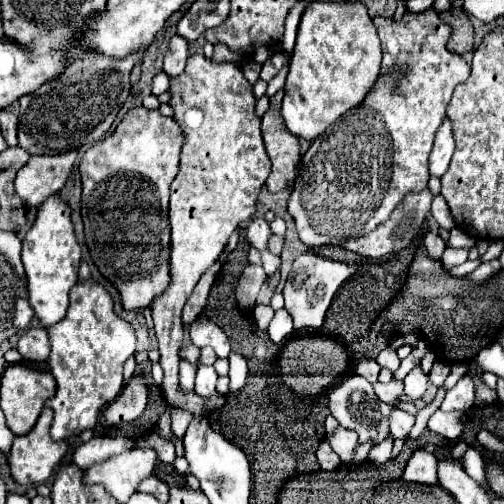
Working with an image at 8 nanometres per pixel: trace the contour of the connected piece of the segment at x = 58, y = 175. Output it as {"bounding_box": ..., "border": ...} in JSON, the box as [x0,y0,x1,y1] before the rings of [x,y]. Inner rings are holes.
{"bounding_box":[15,150,76,206],"border":[[[76,150],[55,156],[31,156],[17,172],[15,192],[27,206],[39,206],[47,196],[57,194],[65,186],[76,159]]]}

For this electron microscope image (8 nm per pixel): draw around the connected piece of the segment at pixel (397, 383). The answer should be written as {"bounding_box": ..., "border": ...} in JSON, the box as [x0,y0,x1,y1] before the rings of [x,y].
{"bounding_box":[373,380,405,406],"border":[[[391,380],[389,384],[379,384],[379,382],[375,382],[373,384],[373,388],[375,388],[375,394],[379,396],[379,400],[381,402],[387,402],[387,404],[391,404],[391,406],[395,406],[399,400],[401,400],[401,396],[405,394],[403,392],[403,380]]]}

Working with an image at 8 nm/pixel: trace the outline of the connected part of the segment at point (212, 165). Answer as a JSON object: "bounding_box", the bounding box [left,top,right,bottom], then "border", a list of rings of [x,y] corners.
{"bounding_box":[151,54,271,414],"border":[[[191,54],[185,72],[169,78],[167,92],[171,96],[169,106],[183,128],[185,142],[181,148],[179,174],[171,182],[171,282],[163,294],[153,298],[151,310],[159,340],[159,364],[165,372],[161,384],[165,400],[171,408],[181,406],[193,414],[201,414],[209,410],[205,398],[195,392],[183,394],[179,390],[179,350],[183,344],[181,312],[201,276],[223,254],[229,236],[243,224],[255,220],[257,196],[269,176],[271,158],[265,152],[261,118],[255,114],[257,98],[253,94],[253,86],[233,62],[215,64],[203,54]]]}

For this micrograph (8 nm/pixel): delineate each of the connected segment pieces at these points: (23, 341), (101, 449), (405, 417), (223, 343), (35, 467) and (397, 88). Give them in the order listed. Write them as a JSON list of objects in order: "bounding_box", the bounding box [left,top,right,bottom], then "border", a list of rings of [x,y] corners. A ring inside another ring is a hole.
[{"bounding_box":[17,328,49,362],"border":[[[29,328],[21,334],[17,342],[17,350],[25,360],[43,362],[49,356],[49,338],[45,328]]]},{"bounding_box":[73,436,135,470],"border":[[[117,436],[117,438],[91,438],[89,442],[81,444],[73,454],[73,464],[87,470],[93,464],[99,464],[101,458],[113,458],[115,454],[121,454],[125,450],[131,450],[135,446],[133,438]]]},{"bounding_box":[389,408,415,440],"border":[[[395,408],[391,412],[389,422],[391,422],[391,434],[395,434],[395,438],[399,440],[399,438],[405,438],[409,434],[409,430],[411,430],[411,426],[415,422],[415,416],[401,410],[401,408]]]},{"bounding_box":[191,320,231,358],"border":[[[195,320],[191,324],[191,340],[197,346],[211,346],[219,358],[227,358],[231,352],[231,344],[227,334],[213,322]]]},{"bounding_box":[9,408,69,484],"border":[[[43,408],[37,424],[25,436],[17,436],[11,446],[9,466],[11,474],[19,484],[41,484],[59,464],[63,454],[69,448],[69,442],[55,442],[49,436],[49,428],[53,422],[51,408]]]},{"bounding_box":[289,8,469,248],"border":[[[433,8],[421,14],[405,12],[399,22],[387,18],[375,18],[373,22],[383,50],[381,74],[363,104],[347,110],[313,140],[311,148],[303,154],[299,176],[289,198],[289,212],[295,218],[299,238],[309,248],[319,248],[323,244],[345,244],[349,238],[369,234],[379,222],[391,216],[407,192],[421,192],[427,186],[429,154],[435,132],[445,118],[455,86],[469,76],[469,64],[459,54],[447,50],[451,26],[441,22]]]}]

